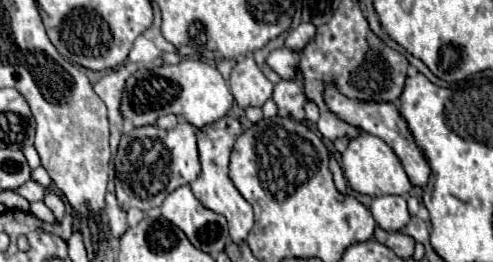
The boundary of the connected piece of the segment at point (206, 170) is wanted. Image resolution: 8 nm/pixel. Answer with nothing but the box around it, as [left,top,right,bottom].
[191,117,253,245]

